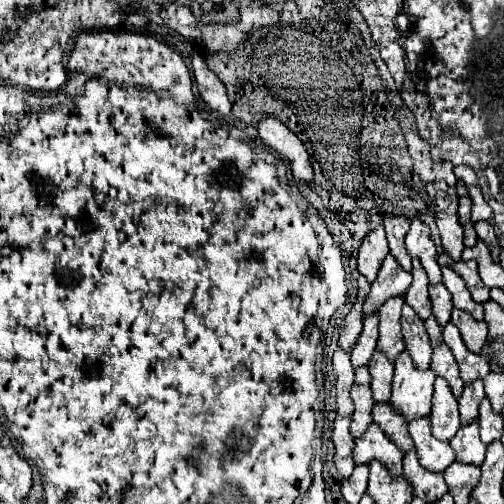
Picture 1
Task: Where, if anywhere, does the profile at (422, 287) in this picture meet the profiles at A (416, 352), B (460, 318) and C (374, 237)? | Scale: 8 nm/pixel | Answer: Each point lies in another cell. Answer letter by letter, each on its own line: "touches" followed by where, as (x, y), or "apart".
A: touches (415, 311)
B: apart
C: apart

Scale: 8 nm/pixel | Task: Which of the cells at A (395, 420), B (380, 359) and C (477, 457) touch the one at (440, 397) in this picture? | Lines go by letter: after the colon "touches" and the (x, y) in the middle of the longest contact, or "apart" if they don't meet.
A: apart
B: apart
C: touches (456, 433)

